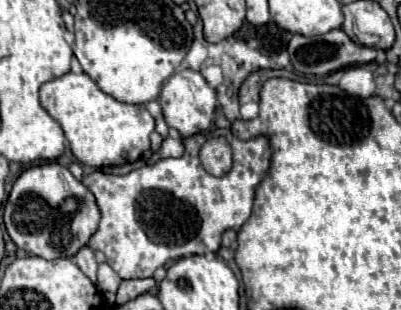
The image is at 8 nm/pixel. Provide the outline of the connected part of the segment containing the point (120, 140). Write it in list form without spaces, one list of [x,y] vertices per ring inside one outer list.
[[[73,54],[69,72],[45,82],[39,88],[41,106],[61,124],[73,156],[93,168],[107,164],[137,162],[149,150],[149,134],[155,130],[155,120],[143,104],[117,102],[113,96],[99,90],[99,86],[85,74],[81,62]]]

